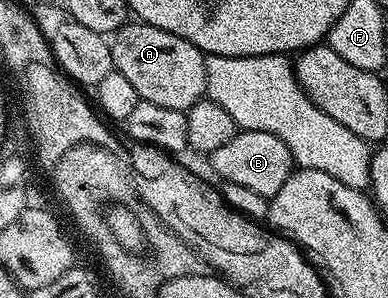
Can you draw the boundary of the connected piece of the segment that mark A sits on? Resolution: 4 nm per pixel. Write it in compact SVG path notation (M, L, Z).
M128 22L116 32L110 45L113 70L128 79L139 99L182 112L204 99L207 93L206 55L187 39L160 27Z

